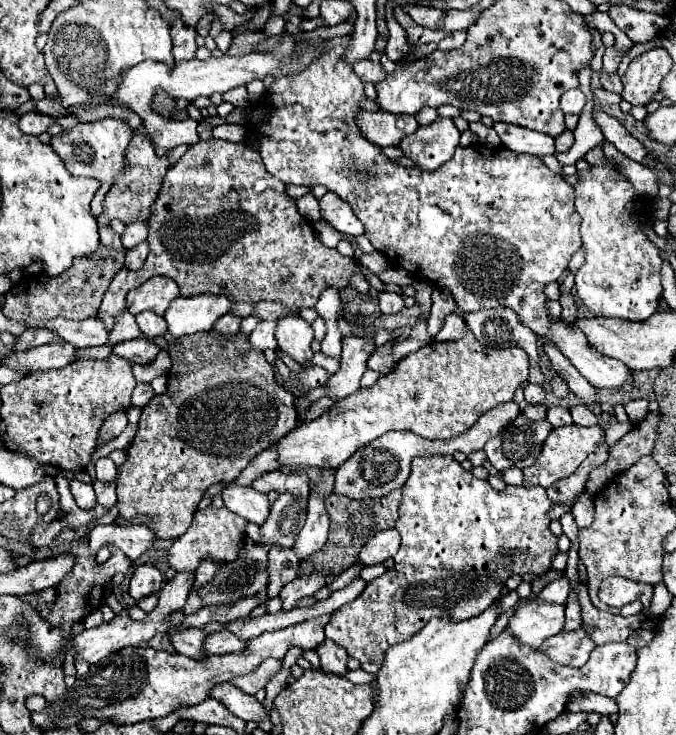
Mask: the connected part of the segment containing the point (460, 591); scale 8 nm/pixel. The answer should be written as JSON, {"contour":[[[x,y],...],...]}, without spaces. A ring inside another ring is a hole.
{"contour":[[[427,455],[427,457],[415,457],[413,463],[411,463],[411,475],[407,479],[407,483],[403,485],[403,499],[401,499],[401,505],[399,505],[399,519],[395,523],[395,529],[399,531],[401,535],[401,547],[397,551],[397,555],[393,557],[395,559],[395,567],[385,571],[381,577],[377,577],[375,581],[367,583],[365,591],[351,603],[343,605],[339,611],[335,611],[331,615],[331,621],[325,625],[325,637],[331,639],[333,643],[341,645],[349,657],[355,657],[359,659],[361,663],[361,669],[369,671],[369,673],[377,673],[381,663],[383,663],[383,657],[385,657],[385,651],[389,645],[395,645],[395,643],[401,643],[405,639],[411,639],[429,619],[433,617],[439,617],[439,619],[453,619],[453,621],[463,621],[463,619],[469,619],[469,617],[475,617],[479,613],[483,613],[491,603],[499,601],[501,597],[501,589],[505,585],[505,581],[509,579],[509,573],[517,573],[517,575],[525,575],[525,573],[533,573],[533,575],[543,575],[545,571],[551,569],[551,559],[559,553],[557,549],[557,537],[549,531],[549,509],[555,505],[549,497],[547,497],[547,491],[543,487],[513,487],[513,485],[507,485],[503,491],[495,491],[485,479],[477,479],[473,477],[469,471],[465,471],[455,459],[453,455]]]}

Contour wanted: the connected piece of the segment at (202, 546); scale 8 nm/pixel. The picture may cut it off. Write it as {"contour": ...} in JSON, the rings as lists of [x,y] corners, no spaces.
{"contour":[[[209,505],[205,509],[199,509],[195,513],[193,523],[187,529],[187,533],[181,535],[179,539],[175,539],[175,543],[169,547],[169,565],[175,571],[195,573],[203,559],[213,559],[219,563],[235,559],[245,541],[245,527],[247,527],[247,521],[243,517],[227,511],[227,507],[217,509],[217,507]]]}

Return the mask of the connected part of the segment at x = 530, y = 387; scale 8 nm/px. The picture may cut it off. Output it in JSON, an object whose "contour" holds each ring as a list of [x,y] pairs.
{"contour":[[[527,383],[525,401],[527,403],[543,403],[545,401],[545,389],[541,385],[537,385],[537,383]]]}

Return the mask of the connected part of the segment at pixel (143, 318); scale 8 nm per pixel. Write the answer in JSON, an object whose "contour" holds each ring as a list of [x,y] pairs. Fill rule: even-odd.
{"contour":[[[143,311],[137,315],[137,323],[139,323],[139,329],[145,337],[149,339],[155,339],[155,337],[161,337],[167,333],[167,323],[161,315],[155,315],[151,311]]]}

